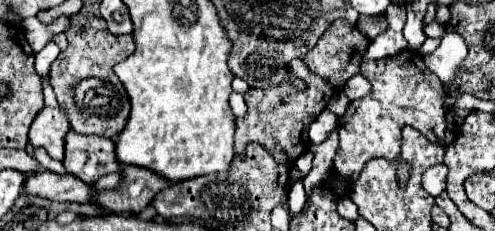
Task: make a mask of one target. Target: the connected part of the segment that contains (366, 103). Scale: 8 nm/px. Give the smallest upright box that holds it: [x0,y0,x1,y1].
[333,50,447,188]

